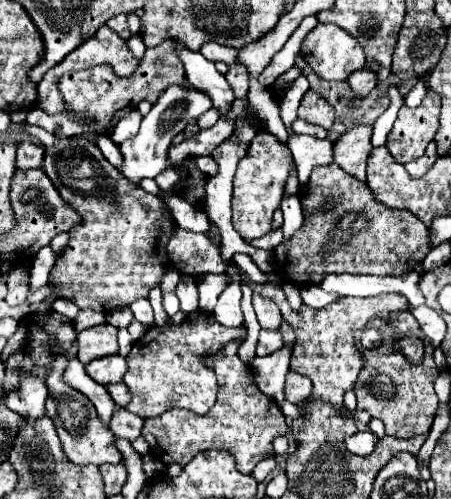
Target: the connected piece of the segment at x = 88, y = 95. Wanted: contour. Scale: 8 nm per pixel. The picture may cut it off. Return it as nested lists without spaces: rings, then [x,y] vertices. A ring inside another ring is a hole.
[[[166,39],[160,45],[146,49],[146,53],[140,59],[140,65],[136,67],[136,73],[132,77],[116,77],[116,73],[112,73],[110,65],[100,65],[100,67],[92,67],[86,71],[62,75],[60,93],[64,95],[66,111],[48,115],[42,109],[32,109],[26,117],[26,121],[46,129],[48,133],[52,133],[56,137],[110,135],[112,129],[116,127],[116,123],[126,115],[126,107],[136,109],[136,105],[142,99],[154,103],[158,99],[158,93],[172,83],[186,85],[186,77],[184,77],[184,67],[174,53],[172,41]],[[74,117],[82,117],[82,123]]]

